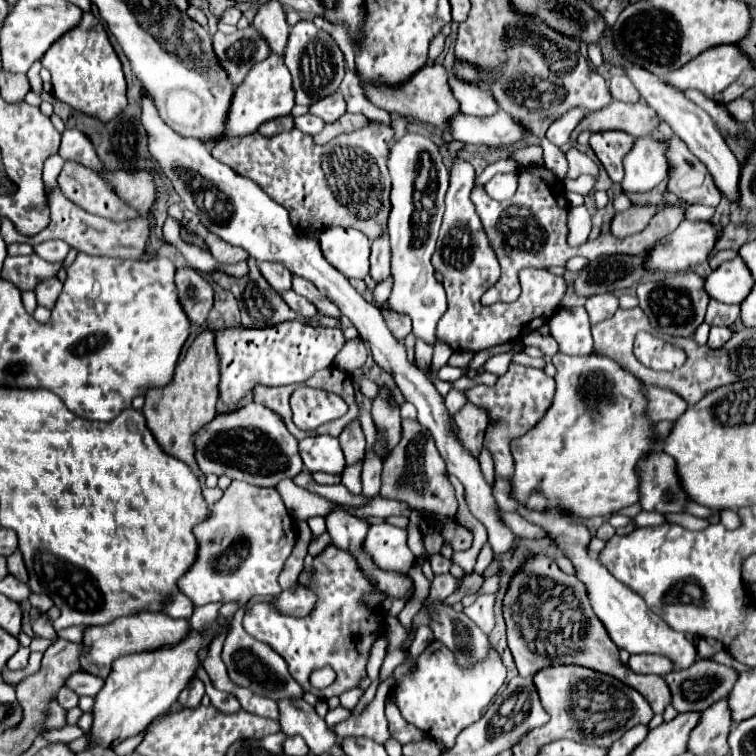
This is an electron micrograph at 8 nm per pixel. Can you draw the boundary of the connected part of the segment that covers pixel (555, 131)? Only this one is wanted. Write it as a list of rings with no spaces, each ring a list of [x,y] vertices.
[[[580,107],[570,109],[568,113],[564,113],[562,117],[558,117],[558,119],[550,125],[550,129],[548,129],[548,133],[546,133],[546,139],[550,139],[550,141],[552,141],[554,145],[558,145],[558,147],[564,147],[564,145],[570,141],[572,131],[578,127],[578,123],[580,123],[584,117],[586,117],[586,113],[584,113]]]

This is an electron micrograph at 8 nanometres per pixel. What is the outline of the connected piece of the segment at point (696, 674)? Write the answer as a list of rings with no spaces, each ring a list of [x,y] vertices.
[[[698,661],[688,669],[672,671],[666,677],[672,693],[672,707],[678,713],[704,711],[718,699],[726,697],[736,683],[732,667],[712,661]]]

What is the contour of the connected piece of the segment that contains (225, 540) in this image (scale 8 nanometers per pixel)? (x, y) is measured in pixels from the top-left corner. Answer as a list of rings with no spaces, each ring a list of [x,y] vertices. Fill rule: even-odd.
[[[232,481],[230,487],[222,491],[222,497],[212,505],[210,515],[198,523],[192,533],[198,541],[198,553],[192,567],[178,579],[178,591],[190,597],[196,607],[206,603],[238,603],[238,607],[244,607],[252,597],[276,595],[282,591],[278,575],[294,549],[296,531],[294,519],[274,487],[256,487],[246,481]]]

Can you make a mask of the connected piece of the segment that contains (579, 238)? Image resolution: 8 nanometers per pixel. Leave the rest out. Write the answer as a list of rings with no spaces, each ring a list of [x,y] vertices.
[[[582,205],[582,207],[574,207],[568,215],[568,243],[572,247],[576,245],[582,245],[586,243],[588,235],[590,235],[590,213],[588,209]]]

